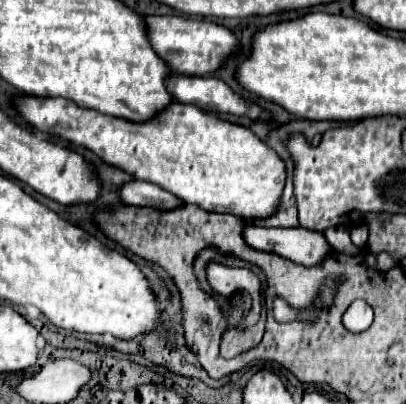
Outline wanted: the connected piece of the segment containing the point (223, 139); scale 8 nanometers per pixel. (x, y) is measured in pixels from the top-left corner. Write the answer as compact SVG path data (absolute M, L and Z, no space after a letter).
M26 97L18 101L20 115L38 131L48 135L58 135L68 139L70 143L88 147L94 151L102 161L120 167L122 171L130 173L140 181L158 183L162 189L172 191L184 203L198 205L206 211L214 213L232 213L246 221L258 221L272 217L280 207L280 197L286 183L286 163L262 143L248 127L224 121L210 113L200 111L194 105L172 103L164 113L154 117L146 123L132 123L122 117L102 115L92 109L82 109L68 99L40 99L40 97Z

